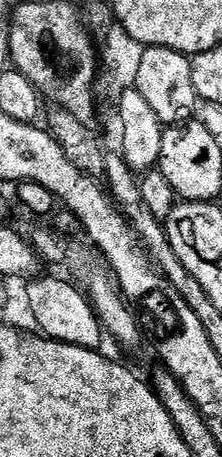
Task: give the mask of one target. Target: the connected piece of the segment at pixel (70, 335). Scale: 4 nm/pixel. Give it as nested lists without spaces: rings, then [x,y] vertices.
[[[34,278],[29,284],[32,306],[38,317],[38,328],[48,338],[58,339],[61,343],[86,347],[89,351],[109,353],[109,350],[115,347],[115,340],[112,333],[101,324],[96,309],[89,302],[88,294],[76,282],[73,284],[65,279],[45,278]]]

